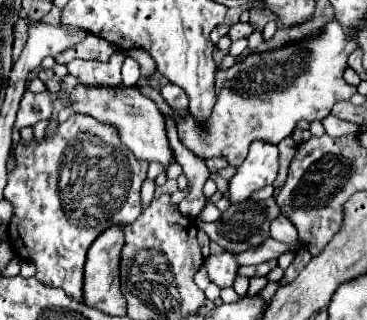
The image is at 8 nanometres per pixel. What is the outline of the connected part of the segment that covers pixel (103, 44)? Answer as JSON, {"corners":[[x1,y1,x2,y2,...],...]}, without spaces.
{"corners":[[91,35,91,37,85,37,85,41,69,47,67,51,63,51,59,57,57,57,57,63,71,63,73,59,97,59,97,61,105,61,109,59,113,53,117,51,117,47,113,47,113,43,97,37,97,35]]}

